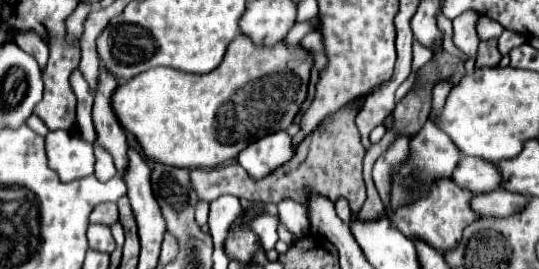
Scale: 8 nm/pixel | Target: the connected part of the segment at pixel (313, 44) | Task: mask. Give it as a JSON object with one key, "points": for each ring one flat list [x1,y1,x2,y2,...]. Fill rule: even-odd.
{"points":[[315,30,302,38,299,42,299,46,305,48,307,52,312,54,314,63,310,74,307,99,301,106,298,114,295,116,293,123,298,123,300,121,303,111,307,110,313,101,315,95,315,84,317,84,319,80,319,72,323,70,323,66,325,66,325,62,327,62,327,57,325,56,323,48,323,36,319,30]]}

